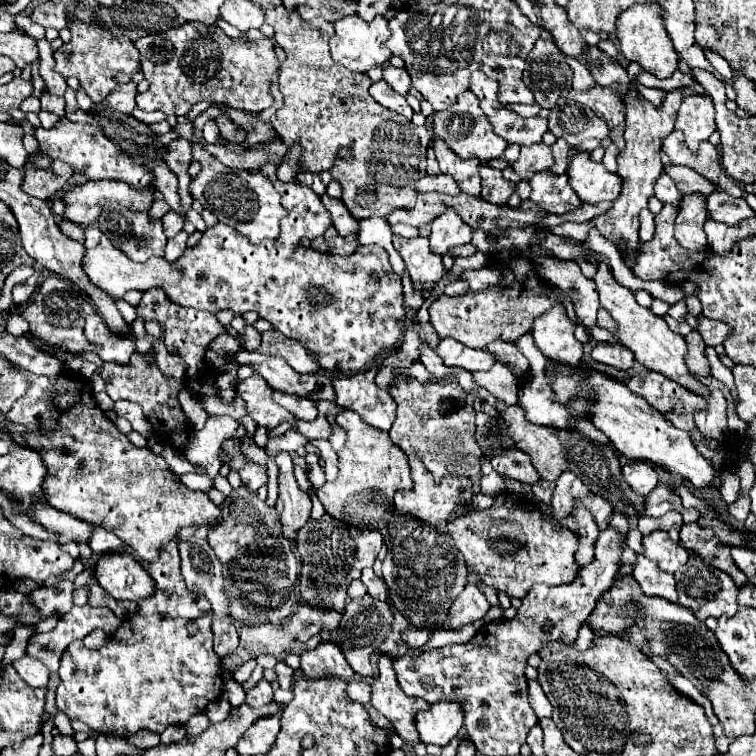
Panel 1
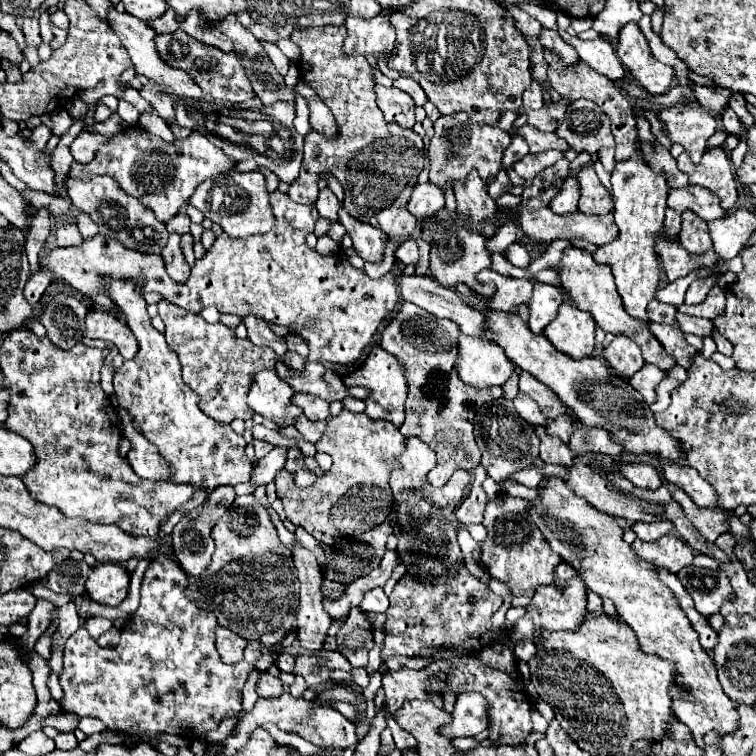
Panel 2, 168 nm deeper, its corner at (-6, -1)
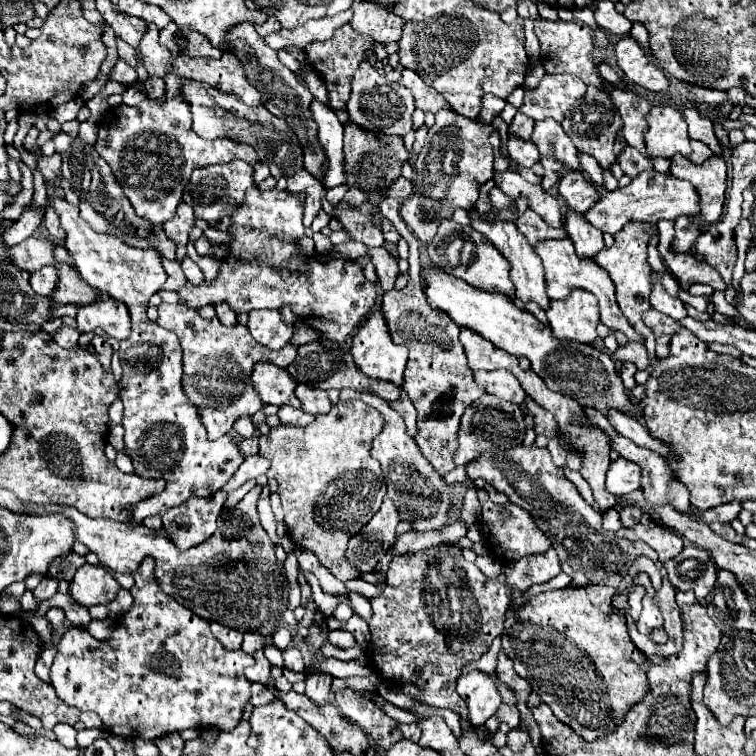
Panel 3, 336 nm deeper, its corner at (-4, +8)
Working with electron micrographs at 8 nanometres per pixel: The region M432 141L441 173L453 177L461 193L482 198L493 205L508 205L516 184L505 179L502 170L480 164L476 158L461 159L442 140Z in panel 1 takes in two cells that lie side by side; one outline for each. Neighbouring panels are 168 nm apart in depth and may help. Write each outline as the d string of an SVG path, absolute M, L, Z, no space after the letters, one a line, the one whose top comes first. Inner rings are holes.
M442 140L432 141L441 173L453 177L454 181L458 182L461 193L481 198L481 177L479 174L481 164L479 159L461 159Z
M481 164L481 198L493 205L508 205L508 198L516 190L516 184L505 179L502 170Z

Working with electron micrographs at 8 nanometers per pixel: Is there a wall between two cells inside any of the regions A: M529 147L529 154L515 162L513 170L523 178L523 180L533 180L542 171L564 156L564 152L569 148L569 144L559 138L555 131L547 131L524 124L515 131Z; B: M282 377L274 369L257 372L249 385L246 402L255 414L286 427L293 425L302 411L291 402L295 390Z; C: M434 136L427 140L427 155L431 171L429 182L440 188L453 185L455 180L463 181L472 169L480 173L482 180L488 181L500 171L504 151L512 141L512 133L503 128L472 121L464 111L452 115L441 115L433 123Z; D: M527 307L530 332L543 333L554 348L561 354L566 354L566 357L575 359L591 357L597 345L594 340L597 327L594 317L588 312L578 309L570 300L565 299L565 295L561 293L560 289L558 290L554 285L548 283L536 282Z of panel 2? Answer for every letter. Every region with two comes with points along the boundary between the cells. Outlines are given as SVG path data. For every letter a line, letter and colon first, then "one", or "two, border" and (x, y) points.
A: two, border (529, 153), (537, 153), (550, 148), (560, 150), (563, 153)
B: one
C: one
D: two, border (564, 298), (557, 308), (555, 316), (542, 329), (543, 332)

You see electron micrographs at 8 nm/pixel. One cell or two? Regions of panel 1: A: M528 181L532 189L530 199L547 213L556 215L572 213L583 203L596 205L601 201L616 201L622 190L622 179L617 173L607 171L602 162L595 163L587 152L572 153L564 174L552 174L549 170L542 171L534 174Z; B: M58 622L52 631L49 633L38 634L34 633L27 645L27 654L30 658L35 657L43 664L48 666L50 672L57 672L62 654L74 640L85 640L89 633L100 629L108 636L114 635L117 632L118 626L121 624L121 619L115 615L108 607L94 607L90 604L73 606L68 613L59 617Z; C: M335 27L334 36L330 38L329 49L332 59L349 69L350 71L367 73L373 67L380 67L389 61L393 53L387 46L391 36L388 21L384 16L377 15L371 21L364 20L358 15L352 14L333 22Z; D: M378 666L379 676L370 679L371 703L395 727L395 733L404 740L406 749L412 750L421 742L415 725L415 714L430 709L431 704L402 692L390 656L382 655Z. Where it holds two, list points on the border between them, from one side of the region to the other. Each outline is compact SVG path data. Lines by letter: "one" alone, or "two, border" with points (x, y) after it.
A: two, border (566, 172), (570, 187), (582, 203)
B: one
C: one
D: one

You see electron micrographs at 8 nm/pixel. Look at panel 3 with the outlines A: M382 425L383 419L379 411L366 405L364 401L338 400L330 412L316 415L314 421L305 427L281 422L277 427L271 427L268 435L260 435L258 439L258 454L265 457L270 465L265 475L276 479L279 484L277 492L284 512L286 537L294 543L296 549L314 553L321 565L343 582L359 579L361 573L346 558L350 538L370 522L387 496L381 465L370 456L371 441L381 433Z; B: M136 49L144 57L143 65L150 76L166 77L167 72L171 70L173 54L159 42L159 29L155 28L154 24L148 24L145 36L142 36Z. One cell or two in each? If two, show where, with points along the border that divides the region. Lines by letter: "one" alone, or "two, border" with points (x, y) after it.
A: one
B: one

